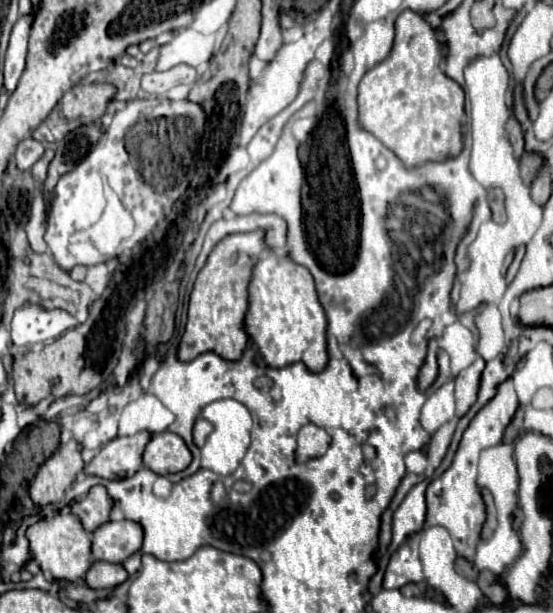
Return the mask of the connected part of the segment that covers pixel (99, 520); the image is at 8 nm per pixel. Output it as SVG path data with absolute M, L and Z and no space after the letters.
M93 486L91 492L83 500L79 500L71 506L73 514L79 516L83 528L87 532L93 532L101 524L109 522L111 520L111 516L109 516L111 508L113 508L113 500L107 494L105 486Z

